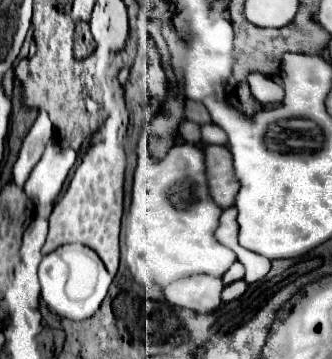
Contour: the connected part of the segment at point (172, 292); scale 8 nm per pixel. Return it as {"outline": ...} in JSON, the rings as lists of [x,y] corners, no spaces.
{"outline":[[[195,274],[189,278],[179,278],[165,288],[165,298],[173,306],[191,308],[195,312],[211,312],[221,304],[221,278],[207,274]]]}

